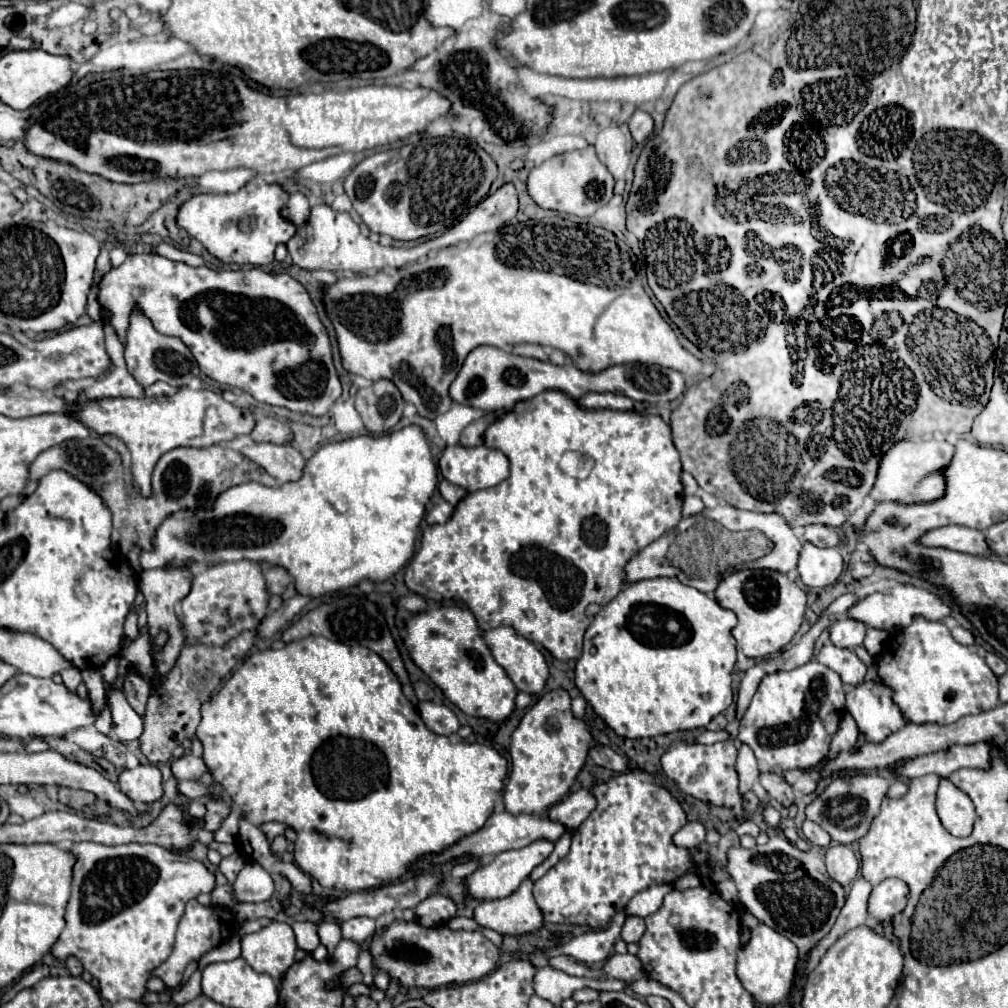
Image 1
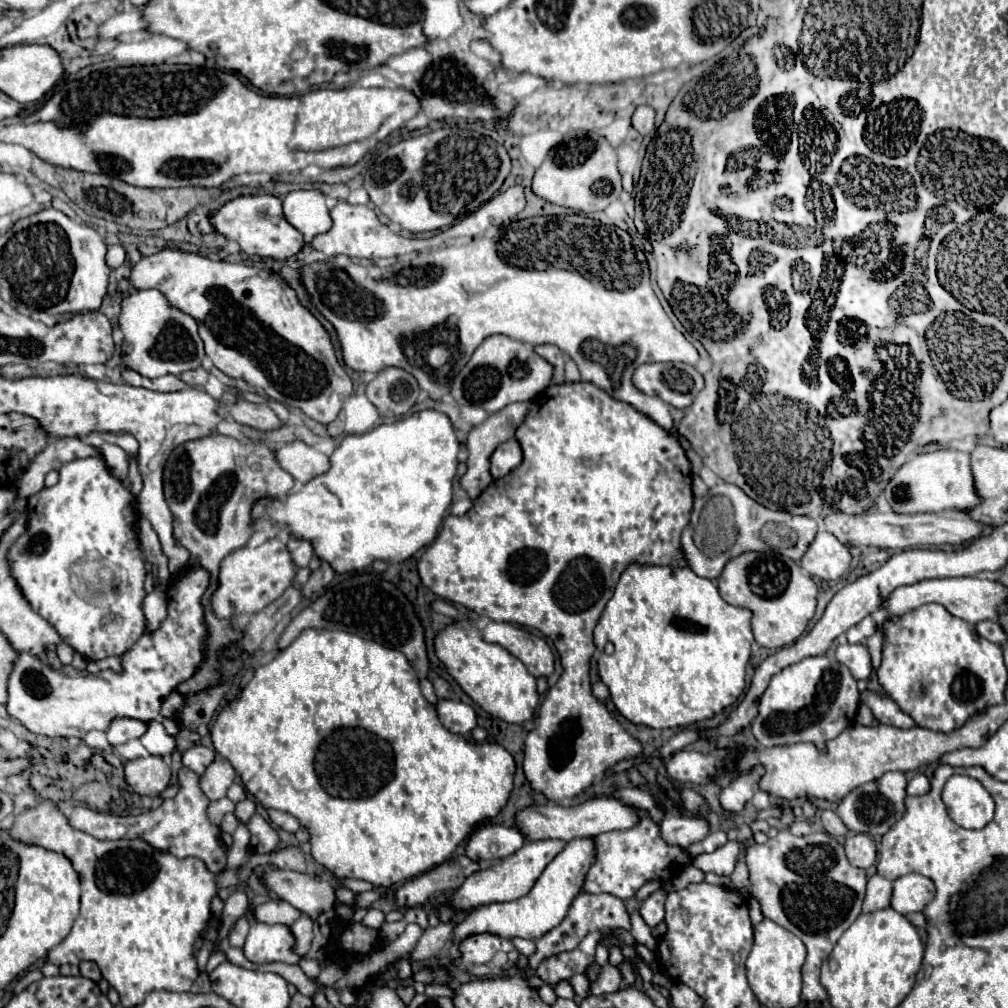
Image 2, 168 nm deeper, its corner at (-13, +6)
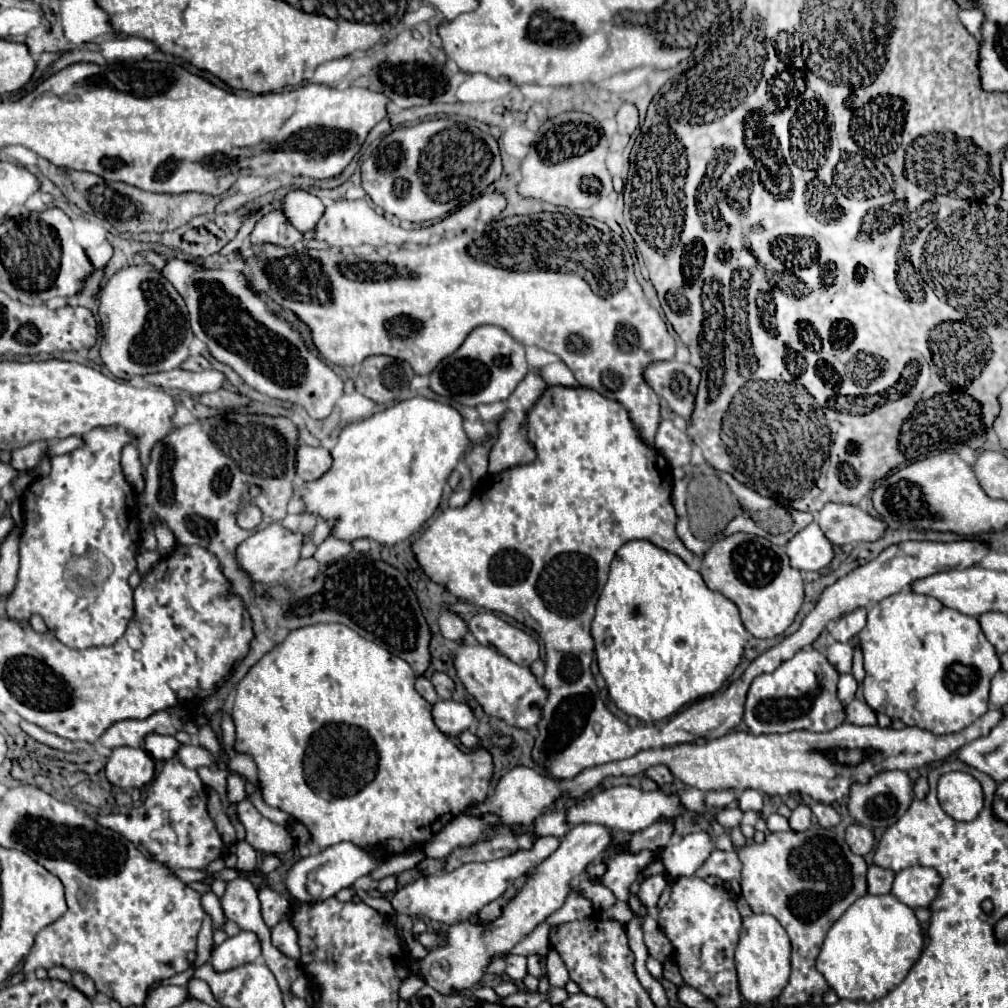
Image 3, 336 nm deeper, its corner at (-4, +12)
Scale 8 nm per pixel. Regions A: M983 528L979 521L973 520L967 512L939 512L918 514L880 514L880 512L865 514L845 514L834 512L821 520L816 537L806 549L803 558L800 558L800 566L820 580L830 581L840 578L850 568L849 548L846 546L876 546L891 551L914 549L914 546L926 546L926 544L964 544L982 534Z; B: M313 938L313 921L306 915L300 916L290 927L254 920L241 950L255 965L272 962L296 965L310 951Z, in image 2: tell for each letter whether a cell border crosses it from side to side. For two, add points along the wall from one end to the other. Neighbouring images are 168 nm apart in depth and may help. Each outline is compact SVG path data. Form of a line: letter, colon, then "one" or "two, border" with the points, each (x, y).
A: two, border (821, 527), (833, 534), (845, 546)
B: two, border (289, 927), (294, 938), (291, 948), (301, 956)

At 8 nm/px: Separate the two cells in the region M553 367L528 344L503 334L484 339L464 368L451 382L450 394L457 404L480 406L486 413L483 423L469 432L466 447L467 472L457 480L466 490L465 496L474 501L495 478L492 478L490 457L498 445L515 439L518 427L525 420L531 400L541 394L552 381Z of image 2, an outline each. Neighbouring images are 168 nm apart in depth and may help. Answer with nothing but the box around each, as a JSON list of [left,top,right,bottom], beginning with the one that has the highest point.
[[450,334,553,414],[457,402,530,501]]

